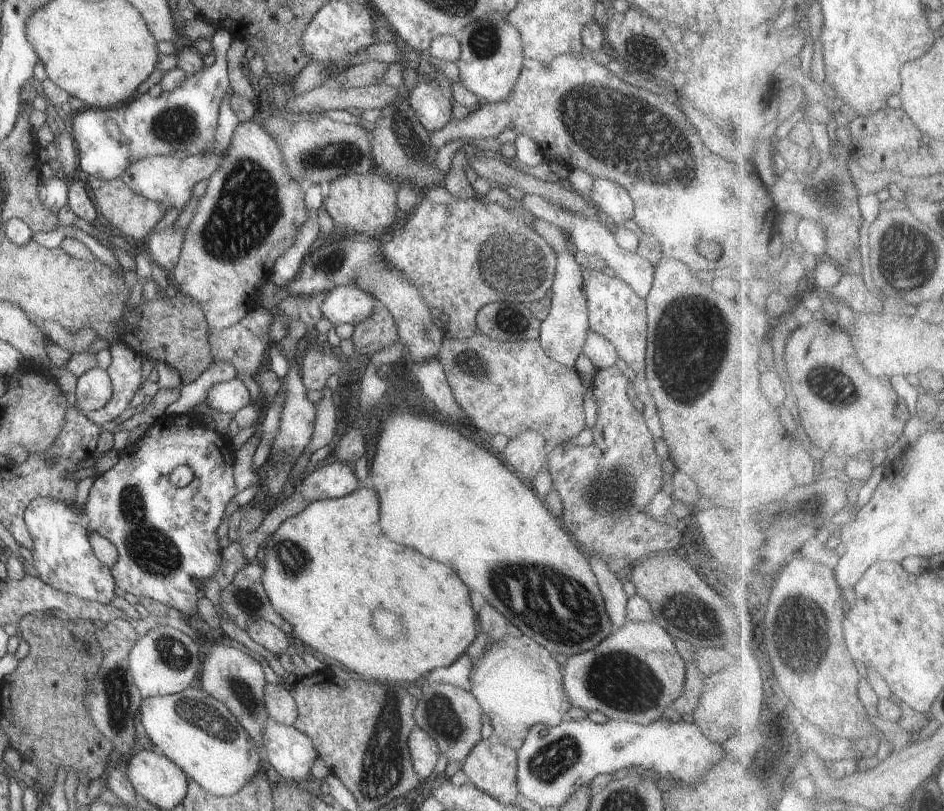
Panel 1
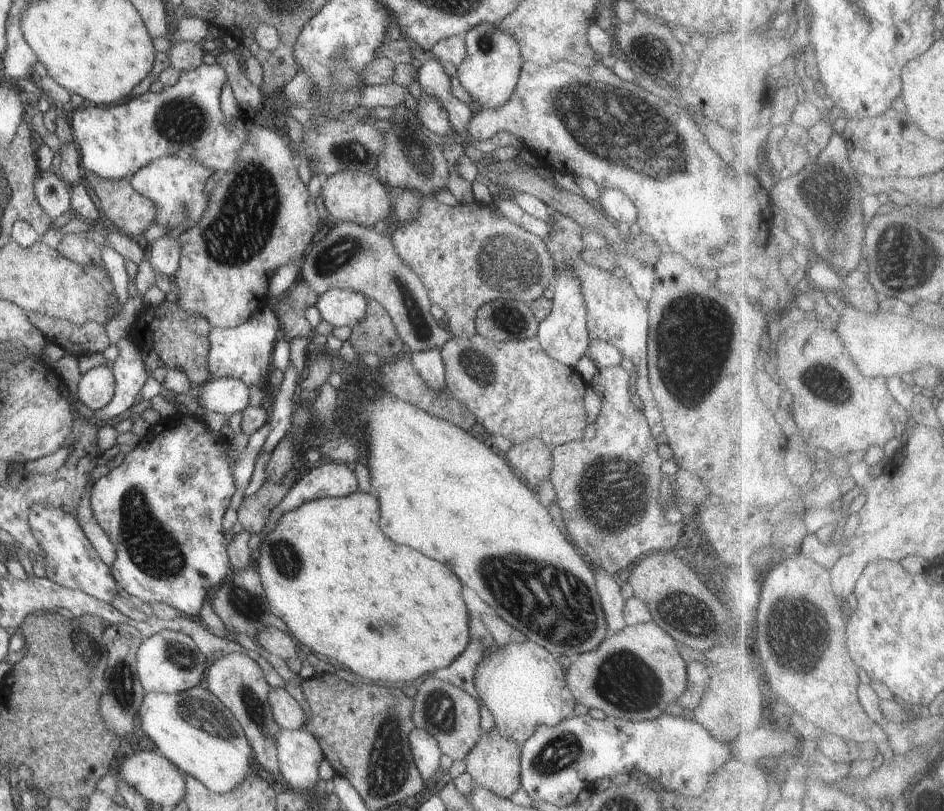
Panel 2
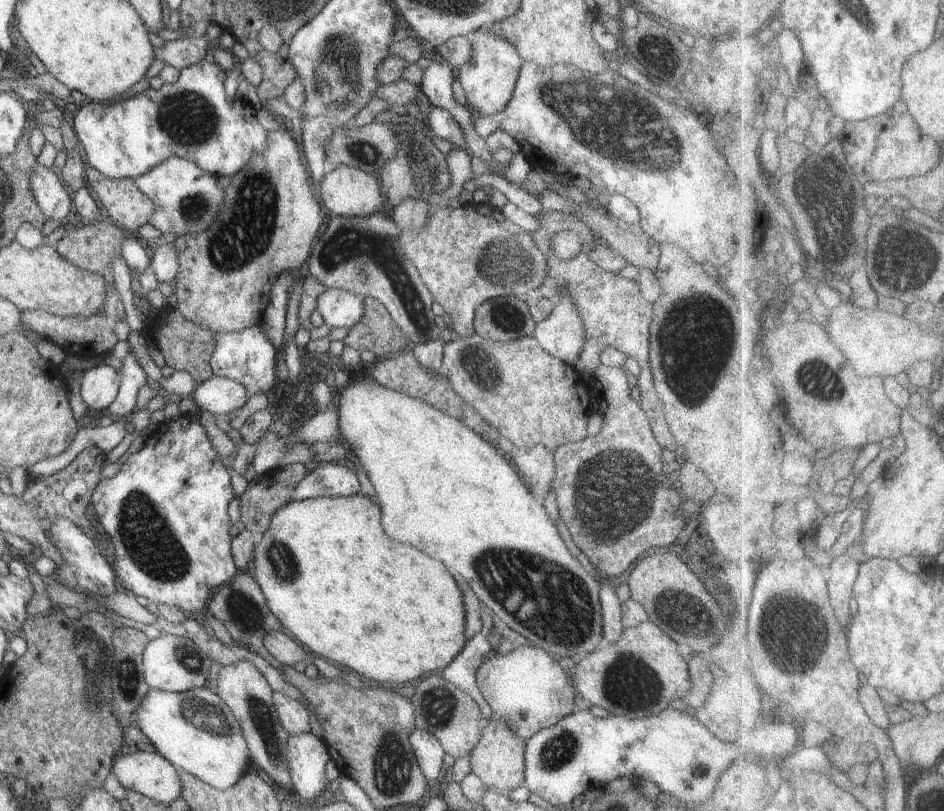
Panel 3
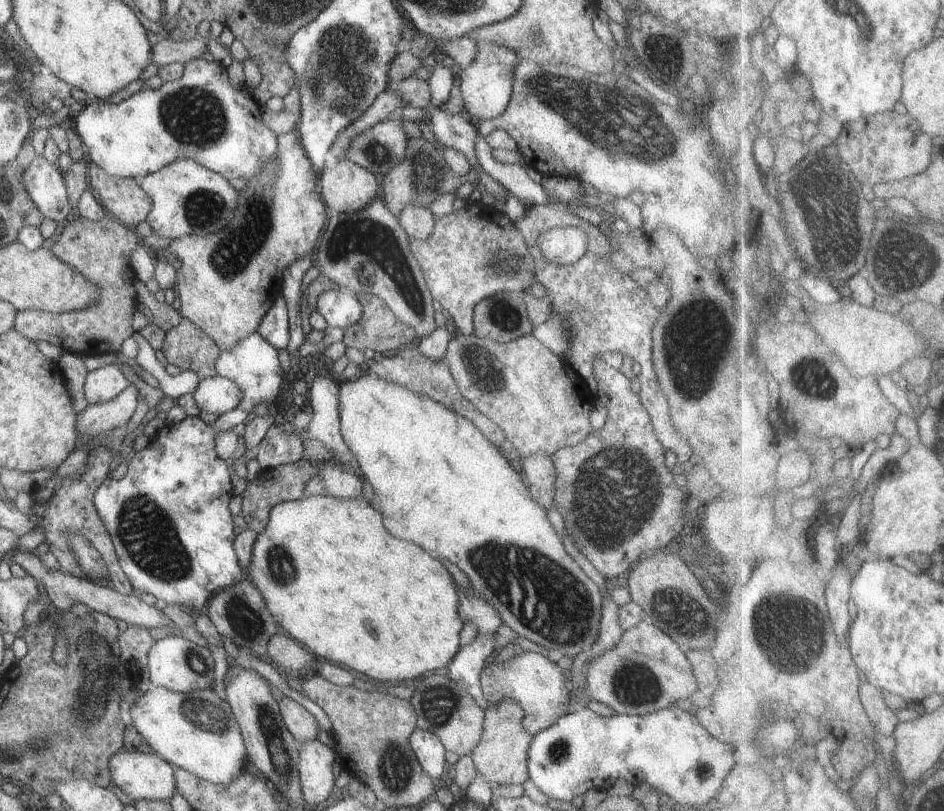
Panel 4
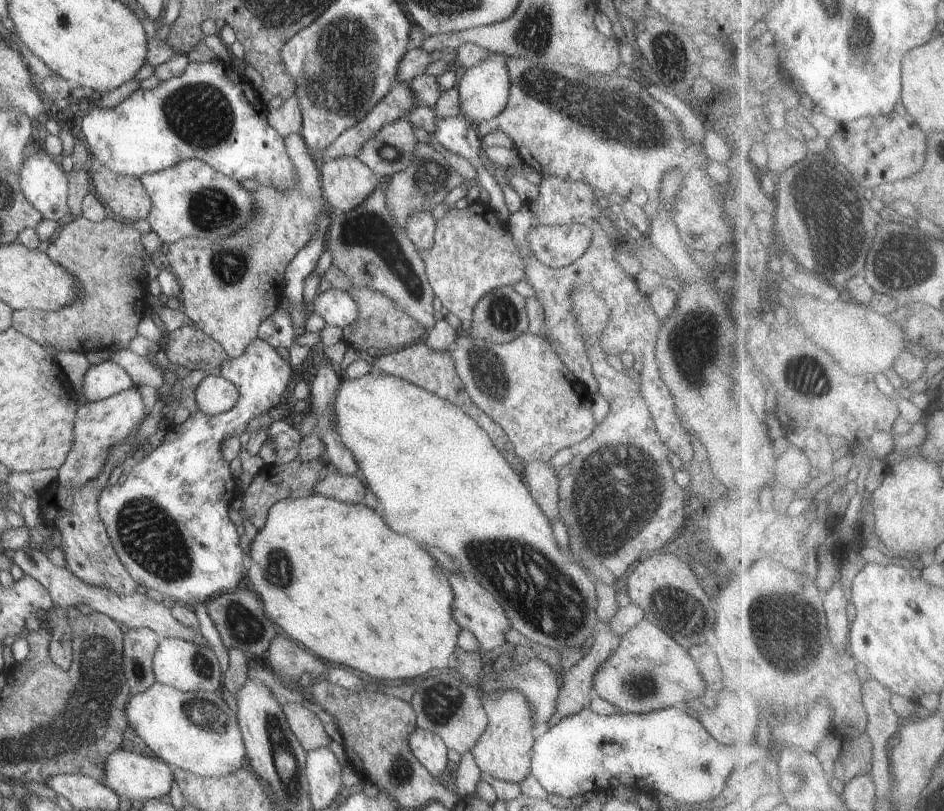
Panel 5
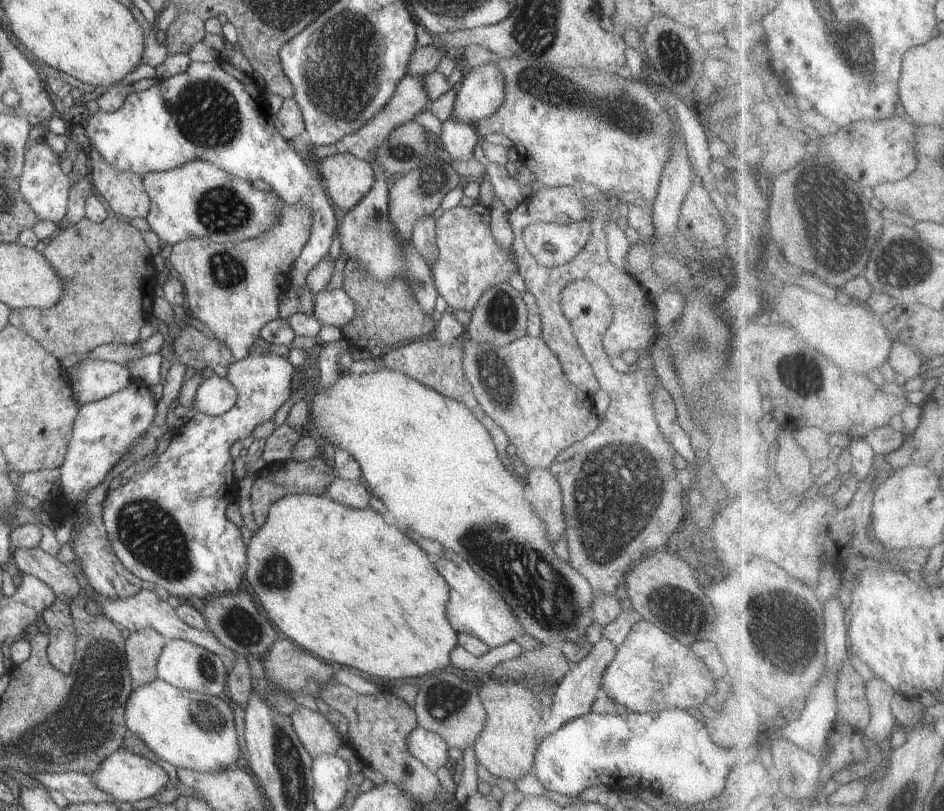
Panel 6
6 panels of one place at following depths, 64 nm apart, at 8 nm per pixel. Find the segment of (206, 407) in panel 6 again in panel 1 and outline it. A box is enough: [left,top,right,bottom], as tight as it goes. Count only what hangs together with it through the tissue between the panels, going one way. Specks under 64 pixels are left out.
[206,377,250,415]

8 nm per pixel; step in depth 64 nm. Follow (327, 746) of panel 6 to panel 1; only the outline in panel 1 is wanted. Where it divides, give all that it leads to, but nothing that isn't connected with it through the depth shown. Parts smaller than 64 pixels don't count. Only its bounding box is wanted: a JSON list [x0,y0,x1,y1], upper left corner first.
[265,682,299,727]

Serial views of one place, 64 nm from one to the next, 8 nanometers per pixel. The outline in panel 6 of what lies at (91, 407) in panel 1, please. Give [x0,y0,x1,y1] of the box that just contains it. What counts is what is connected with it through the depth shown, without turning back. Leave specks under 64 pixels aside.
[66,355,132,408]

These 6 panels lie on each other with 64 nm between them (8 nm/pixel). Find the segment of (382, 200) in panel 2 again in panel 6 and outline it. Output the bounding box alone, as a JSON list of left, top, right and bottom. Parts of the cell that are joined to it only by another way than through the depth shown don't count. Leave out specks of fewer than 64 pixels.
[317,151,375,211]

